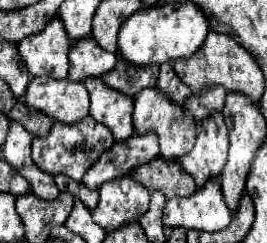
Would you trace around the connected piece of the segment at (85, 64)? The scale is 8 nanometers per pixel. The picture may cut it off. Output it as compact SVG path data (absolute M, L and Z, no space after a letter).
M93 37L77 41L69 51L69 77L73 81L99 77L113 67L115 67L115 55L101 49Z

